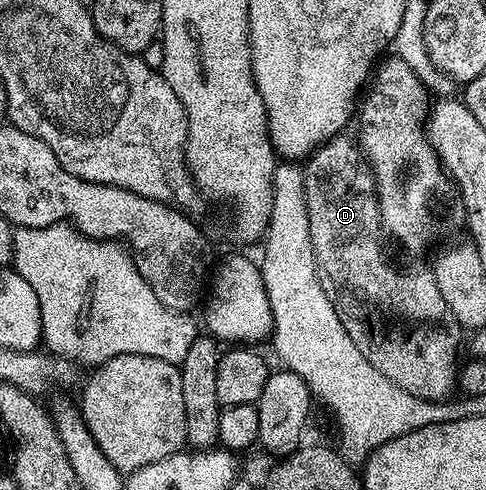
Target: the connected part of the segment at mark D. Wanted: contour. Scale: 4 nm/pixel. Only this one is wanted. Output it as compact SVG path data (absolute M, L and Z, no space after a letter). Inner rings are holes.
M340 133L312 151L306 156L303 167L305 205L309 209L309 237L321 289L325 289L325 297L333 301L333 313L337 313L337 321L341 321L345 333L353 337L353 345L357 345L357 349L361 349L367 360L381 369L389 381L401 385L401 389L413 393L413 397L449 400L456 390L457 372L461 366L461 328L449 305L445 305L441 289L437 289L434 270L398 267L387 260L383 252L384 236L379 221L379 198L375 195L375 175L367 166L358 142L345 136Z

